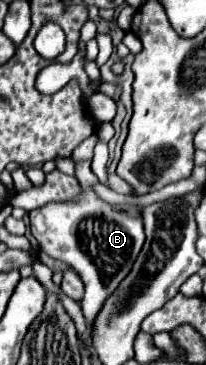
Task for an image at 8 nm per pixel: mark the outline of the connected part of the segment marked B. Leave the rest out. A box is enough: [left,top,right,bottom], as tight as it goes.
[29,162,145,330]

